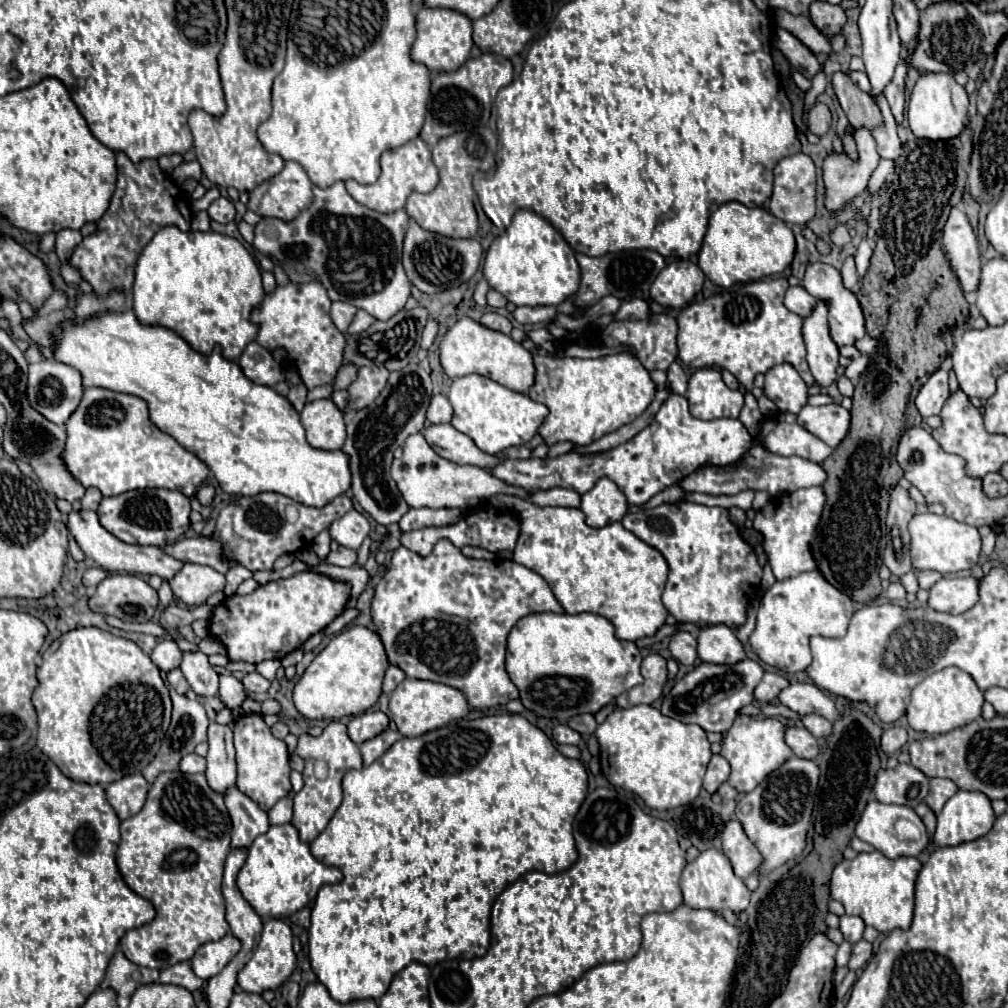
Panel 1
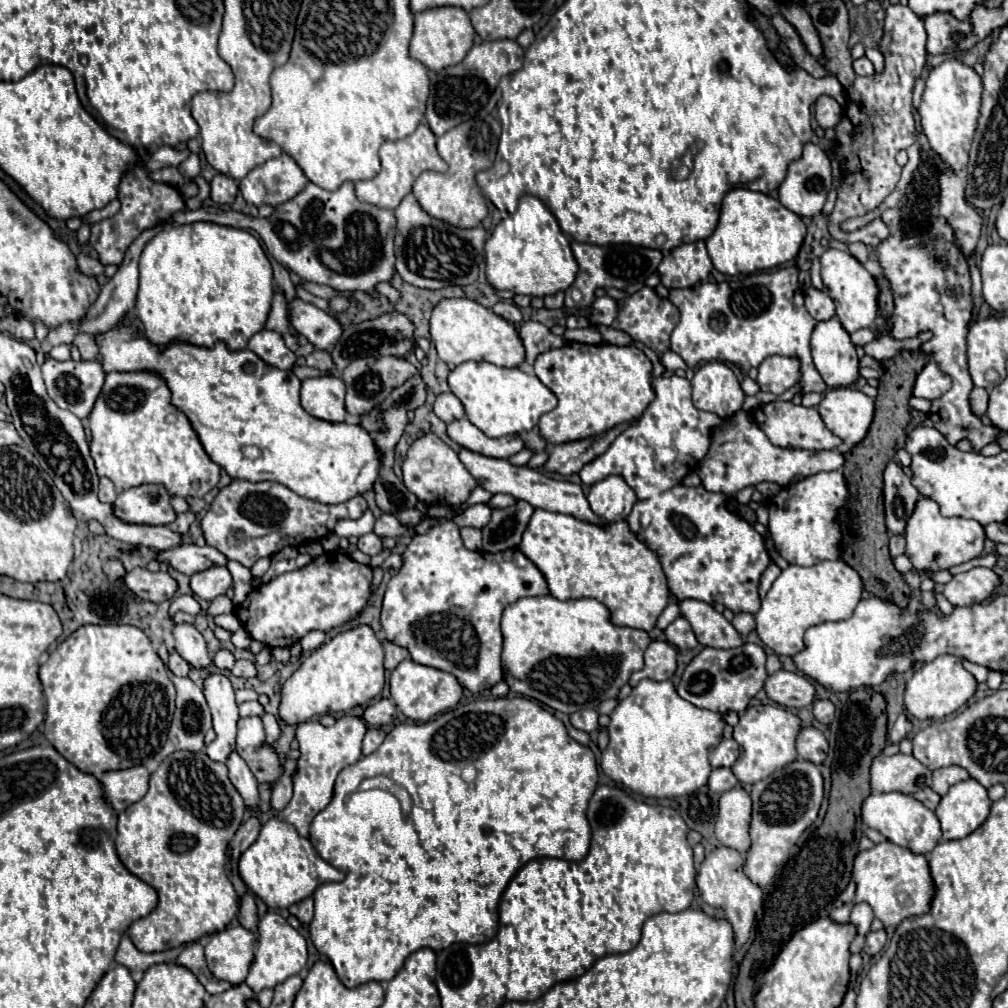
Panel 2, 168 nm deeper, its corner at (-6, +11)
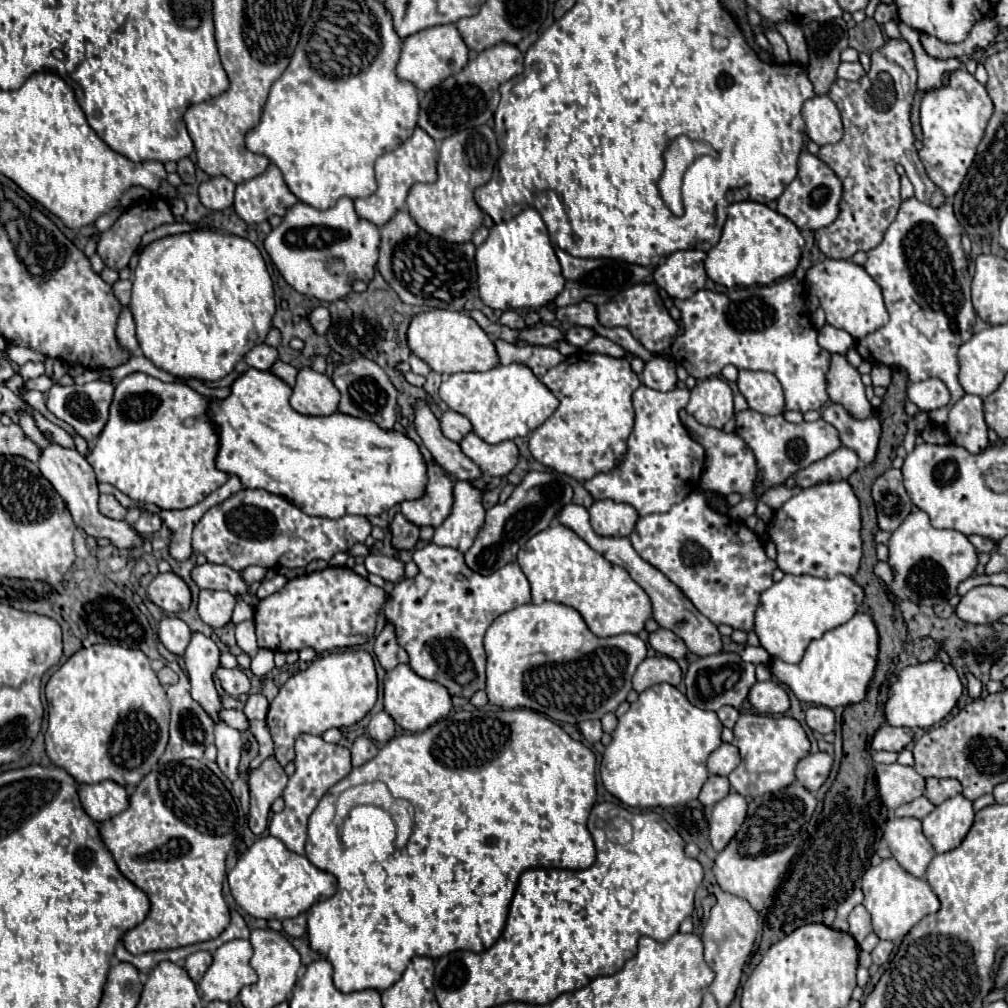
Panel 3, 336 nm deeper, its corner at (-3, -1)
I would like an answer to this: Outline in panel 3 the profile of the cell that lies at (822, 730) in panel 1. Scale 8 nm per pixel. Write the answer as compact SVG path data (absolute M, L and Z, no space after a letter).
M811 706L807 710L807 726L819 734L829 734L833 732L835 726L835 716L833 710L827 706Z

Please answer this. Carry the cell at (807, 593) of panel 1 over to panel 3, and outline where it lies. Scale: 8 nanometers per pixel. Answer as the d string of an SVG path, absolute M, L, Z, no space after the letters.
M785 574L783 580L775 582L771 588L767 588L761 594L761 606L757 610L753 630L755 630L761 646L769 652L771 658L781 658L783 662L799 664L807 644L811 640L815 640L815 638L821 638L827 630L833 630L833 628L843 626L845 622L849 622L855 616L861 602L863 602L863 588L857 586L845 574L837 574L835 578L829 578L829 580L815 578L815 576L791 576L791 574Z

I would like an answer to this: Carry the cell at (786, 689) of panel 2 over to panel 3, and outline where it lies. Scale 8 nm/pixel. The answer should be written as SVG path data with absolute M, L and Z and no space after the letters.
M775 680L755 682L749 692L749 702L763 714L785 714L791 708L789 694Z

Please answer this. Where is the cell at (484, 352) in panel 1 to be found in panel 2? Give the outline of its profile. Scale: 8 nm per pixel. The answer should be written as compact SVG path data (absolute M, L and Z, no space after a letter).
M444 298L432 308L430 340L436 346L438 358L452 366L468 360L486 360L496 366L514 368L524 362L524 346L514 326L502 316L496 316L490 308L484 308L468 298Z

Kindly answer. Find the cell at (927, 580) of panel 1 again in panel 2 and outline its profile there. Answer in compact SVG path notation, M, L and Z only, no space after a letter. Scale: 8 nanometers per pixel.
M984 554L984 556L980 556L980 558L974 558L974 560L970 560L970 562L964 562L964 564L958 564L958 566L954 566L954 568L950 568L950 572L952 572L952 574L960 574L960 572L972 570L972 568L976 568L976 566L994 568L996 562L998 562L998 556L996 556L996 554Z

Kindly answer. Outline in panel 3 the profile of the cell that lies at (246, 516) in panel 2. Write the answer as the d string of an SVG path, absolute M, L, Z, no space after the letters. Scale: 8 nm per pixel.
M239 490L231 494L225 502L209 508L203 518L195 524L193 530L193 550L205 554L205 558L213 564L225 564L237 572L247 566L259 564L265 568L303 568L311 560L329 560L335 552L345 552L357 542L365 542L371 534L371 522L365 516L341 516L337 520L307 516L295 504L287 502L283 496L275 496L267 490Z

